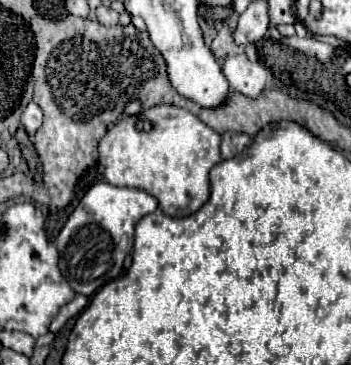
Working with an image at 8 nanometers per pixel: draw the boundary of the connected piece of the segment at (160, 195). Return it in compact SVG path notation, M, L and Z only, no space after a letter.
M158 105L118 121L104 135L98 151L98 171L108 183L142 189L158 199L158 207L166 215L186 217L208 201L208 173L220 161L220 133L182 107Z

